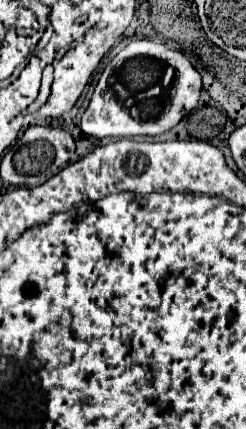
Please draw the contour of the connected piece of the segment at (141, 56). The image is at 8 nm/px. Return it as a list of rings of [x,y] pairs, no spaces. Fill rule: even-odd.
[[[153,40],[129,42],[101,72],[101,78],[93,90],[93,98],[81,118],[81,130],[95,138],[123,138],[123,136],[159,136],[165,130],[171,130],[187,116],[199,102],[201,94],[201,74],[193,64],[177,50],[167,48],[165,44]]]

